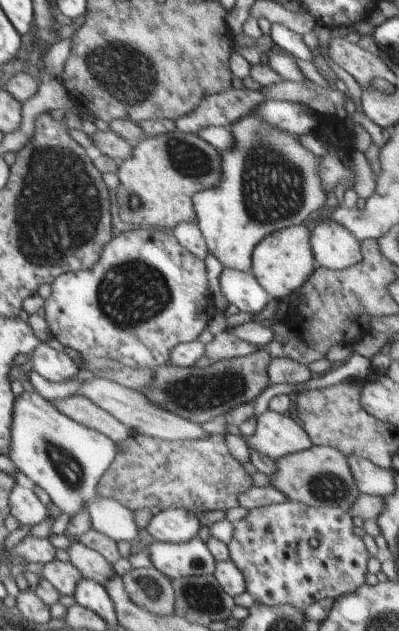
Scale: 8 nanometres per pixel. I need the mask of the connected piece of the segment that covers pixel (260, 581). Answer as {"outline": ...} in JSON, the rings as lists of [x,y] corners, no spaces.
{"outline":[[[290,499],[286,503],[250,510],[244,519],[234,522],[233,526],[234,535],[227,545],[230,560],[244,576],[248,593],[262,605],[287,605],[304,612],[316,602],[328,598],[336,601],[366,583],[369,552],[362,538],[354,534],[353,518],[338,506],[318,504],[312,507]]]}

